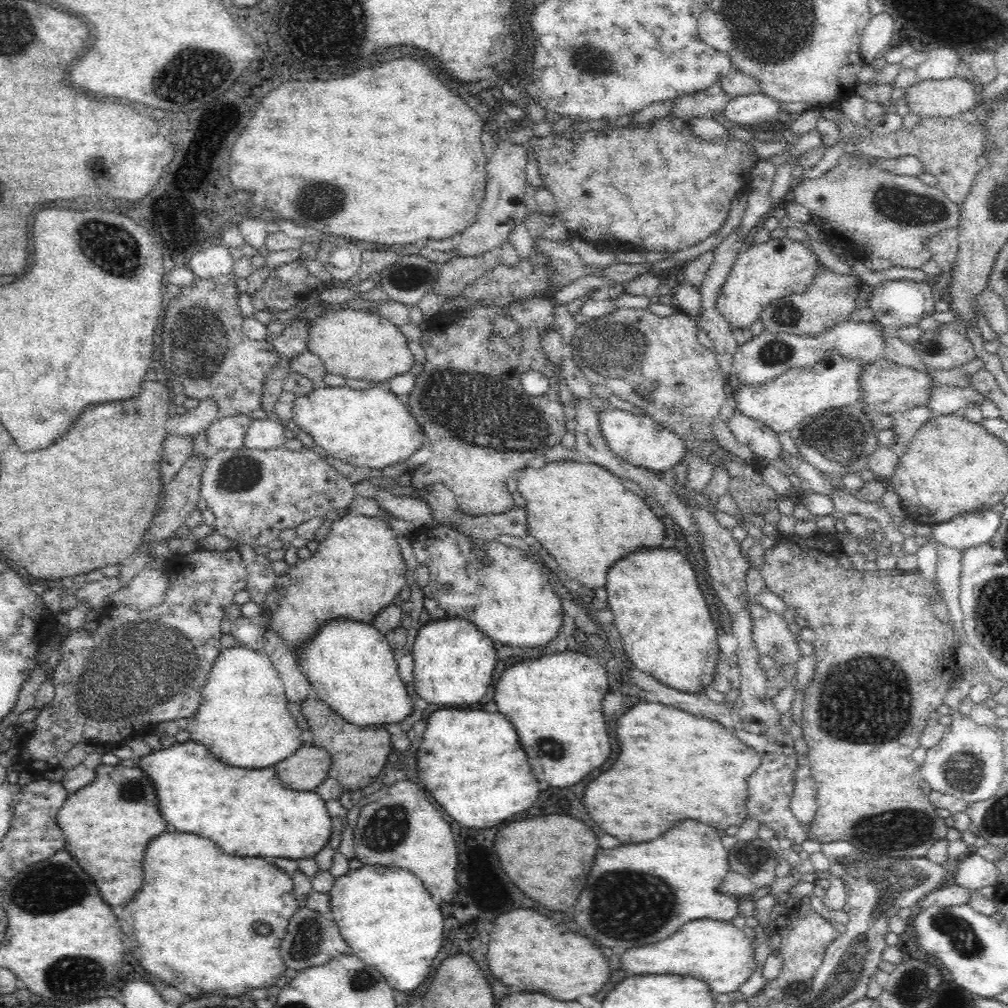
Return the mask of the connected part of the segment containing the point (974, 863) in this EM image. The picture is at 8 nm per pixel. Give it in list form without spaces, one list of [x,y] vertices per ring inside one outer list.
[[[974,851],[958,860],[956,874],[954,874],[956,885],[966,888],[968,891],[978,891],[984,887],[996,886],[997,880],[997,865],[988,862]]]

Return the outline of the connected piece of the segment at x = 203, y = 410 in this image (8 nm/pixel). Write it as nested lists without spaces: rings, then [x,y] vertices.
[[[212,398],[200,400],[198,406],[187,410],[180,416],[180,421],[172,428],[176,435],[190,435],[192,438],[206,430],[212,421],[218,417],[218,404]]]

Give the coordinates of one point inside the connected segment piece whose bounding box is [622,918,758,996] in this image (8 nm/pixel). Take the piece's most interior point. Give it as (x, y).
(716, 951)

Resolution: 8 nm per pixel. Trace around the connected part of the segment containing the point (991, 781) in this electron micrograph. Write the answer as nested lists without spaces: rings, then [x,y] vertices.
[[[956,714],[950,725],[945,726],[941,742],[927,750],[927,758],[920,768],[921,776],[931,791],[950,794],[967,804],[990,799],[1004,779],[1004,729],[995,723],[980,725],[969,715]]]

